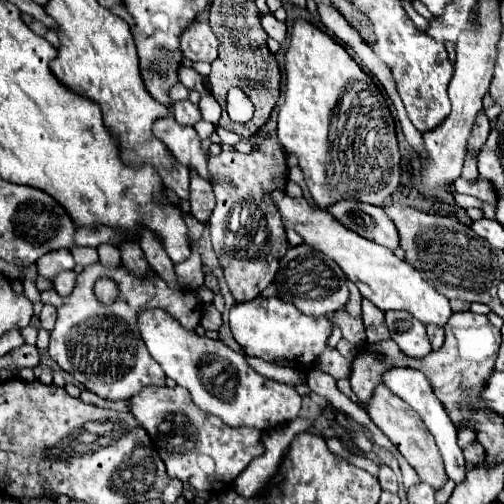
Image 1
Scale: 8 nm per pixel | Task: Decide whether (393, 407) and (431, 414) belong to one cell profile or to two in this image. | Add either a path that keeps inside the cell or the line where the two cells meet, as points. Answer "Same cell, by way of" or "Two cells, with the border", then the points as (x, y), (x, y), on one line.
Two cells, with the border (383, 383), (394, 394), (402, 398), (403, 401), (410, 404), (418, 412), (419, 417), (422, 417), (427, 429), (435, 438), (445, 467)

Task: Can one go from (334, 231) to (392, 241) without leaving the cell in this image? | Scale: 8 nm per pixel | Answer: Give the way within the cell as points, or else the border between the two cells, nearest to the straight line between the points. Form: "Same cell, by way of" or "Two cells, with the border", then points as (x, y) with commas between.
Two cells, with the border (327, 209), (347, 229), (359, 234), (362, 238), (367, 238), (393, 251)

